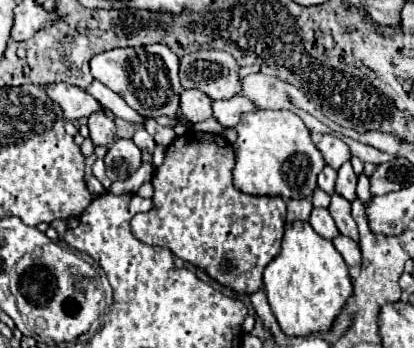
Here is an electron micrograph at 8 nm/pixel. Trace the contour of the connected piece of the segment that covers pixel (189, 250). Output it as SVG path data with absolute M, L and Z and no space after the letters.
M188 131L172 141L166 149L164 163L154 171L152 187L152 215L136 215L132 219L132 233L148 243L170 249L182 261L188 261L200 269L204 269L212 279L222 283L224 287L234 289L236 293L254 293L262 287L262 271L264 267L278 255L280 237L284 233L284 213L286 201L282 197L260 197L238 191L232 185L232 167L234 167L234 151L230 141L222 135Z

